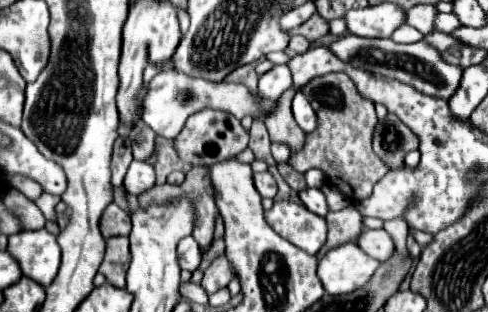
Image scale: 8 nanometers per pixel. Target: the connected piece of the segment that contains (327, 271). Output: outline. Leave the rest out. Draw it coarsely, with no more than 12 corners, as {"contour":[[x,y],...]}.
{"contour":[[358,245],[330,249],[318,263],[326,293],[366,285],[378,265]]}

